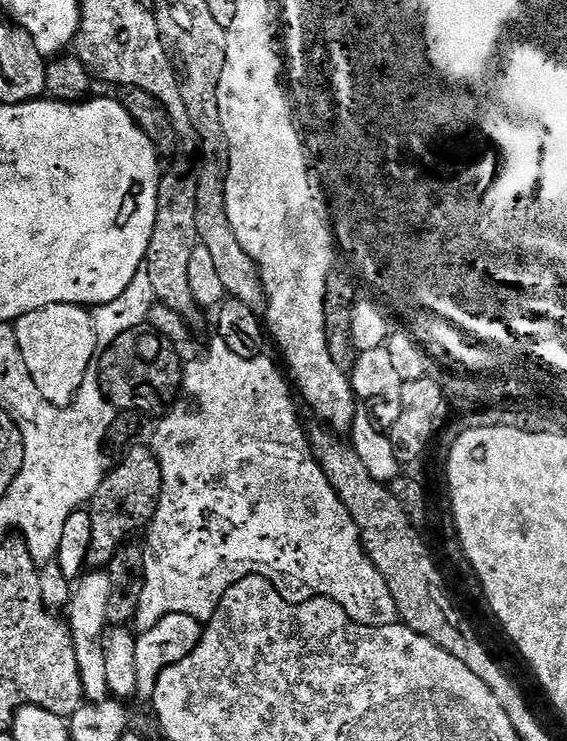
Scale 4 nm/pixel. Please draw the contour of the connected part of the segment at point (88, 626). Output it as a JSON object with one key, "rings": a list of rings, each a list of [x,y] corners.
{"rings":[[[92,570],[92,573],[90,572],[79,577],[78,583],[80,585],[77,586],[76,584],[74,591],[71,593],[70,611],[72,610],[72,620],[70,619],[70,627],[72,641],[78,654],[84,699],[89,704],[97,704],[109,699],[110,696],[108,683],[106,682],[106,658],[104,657],[102,637],[110,624],[108,607],[112,597],[112,578],[104,570]]]}

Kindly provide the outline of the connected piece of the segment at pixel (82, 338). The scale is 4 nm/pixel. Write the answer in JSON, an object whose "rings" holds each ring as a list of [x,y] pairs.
{"rings":[[[48,304],[24,313],[15,321],[14,327],[26,368],[30,370],[38,390],[42,390],[51,404],[63,405],[71,401],[98,356],[98,335],[93,313],[79,304]]]}

